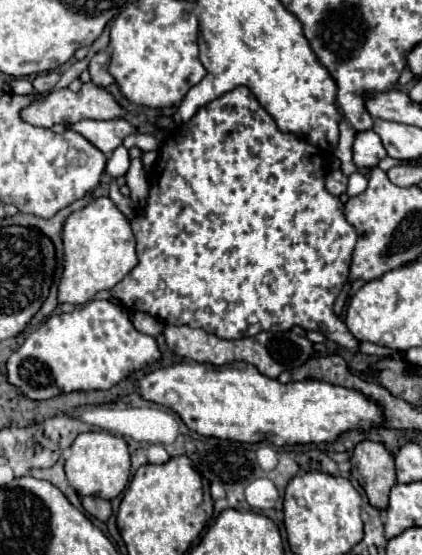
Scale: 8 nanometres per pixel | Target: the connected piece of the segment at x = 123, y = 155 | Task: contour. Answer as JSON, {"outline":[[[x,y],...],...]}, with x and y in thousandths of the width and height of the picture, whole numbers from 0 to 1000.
{"outline":[[[284,261],[284,265],[265,276],[265,283],[261,283],[256,297],[251,297],[251,308],[256,308],[256,315],[261,315],[261,319],[284,319],[284,315],[299,315],[303,301],[308,301],[303,268]]]}

